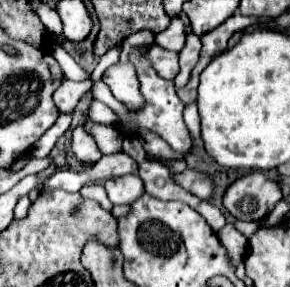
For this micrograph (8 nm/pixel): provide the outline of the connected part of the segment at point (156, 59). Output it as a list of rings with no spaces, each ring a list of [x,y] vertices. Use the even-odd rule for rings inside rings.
[[[152,45],[150,51],[148,51],[148,59],[150,63],[156,67],[158,75],[162,79],[174,79],[176,73],[180,71],[180,65],[178,65],[178,53],[174,51],[168,51],[160,45]]]

